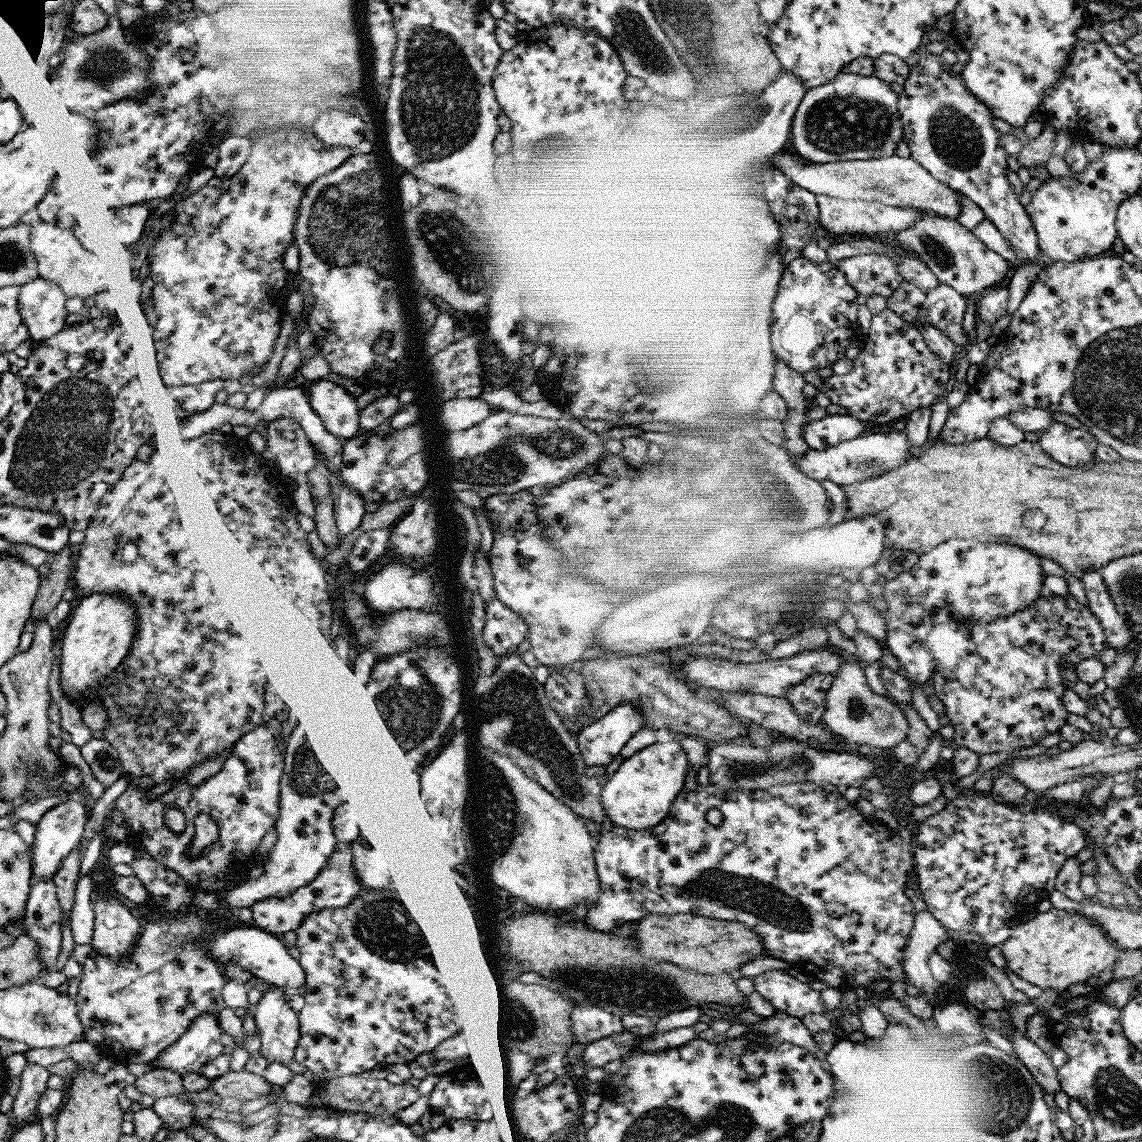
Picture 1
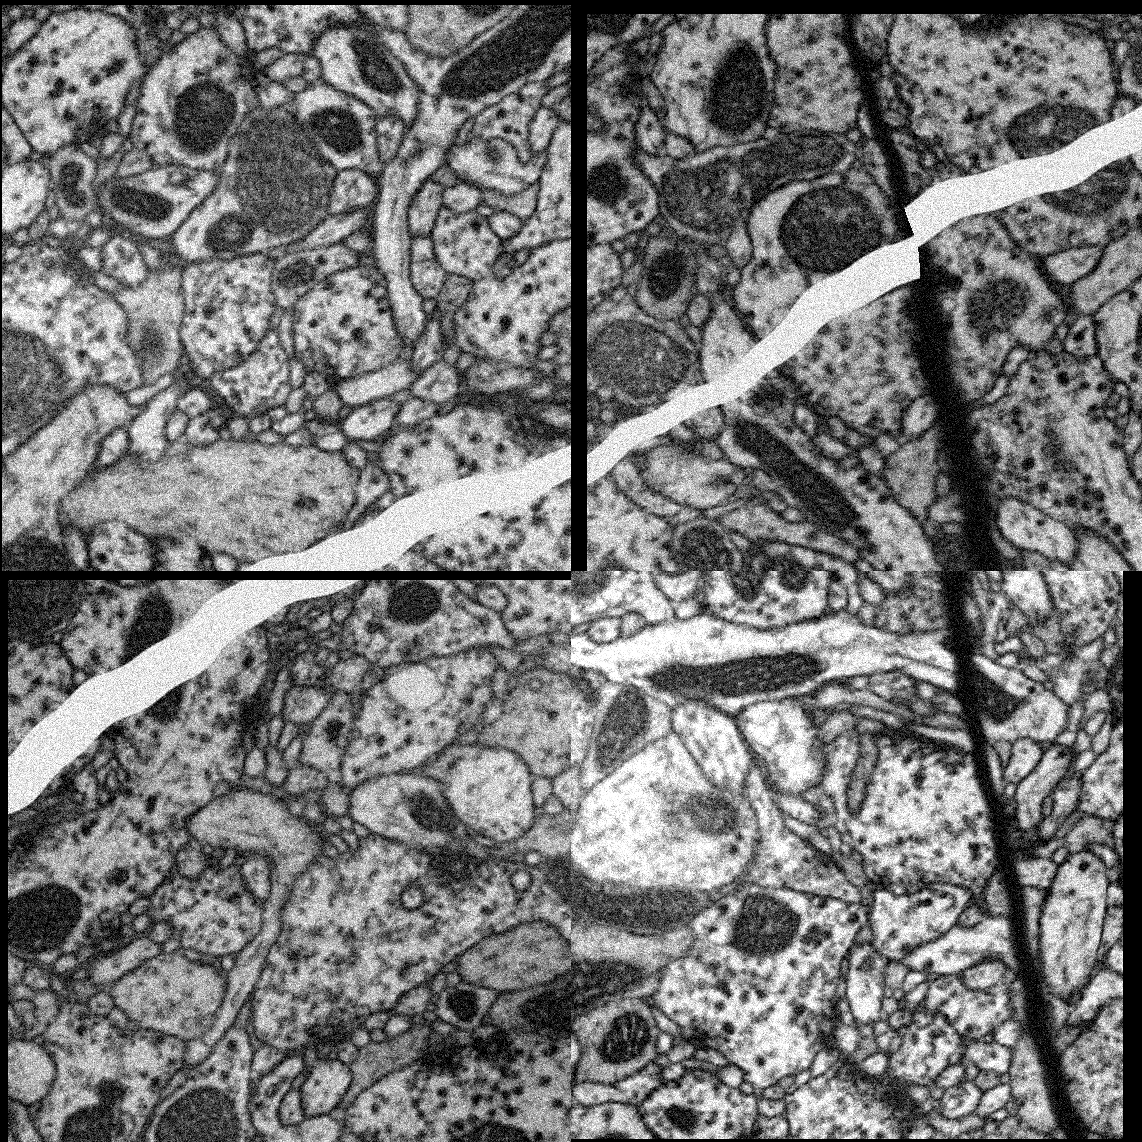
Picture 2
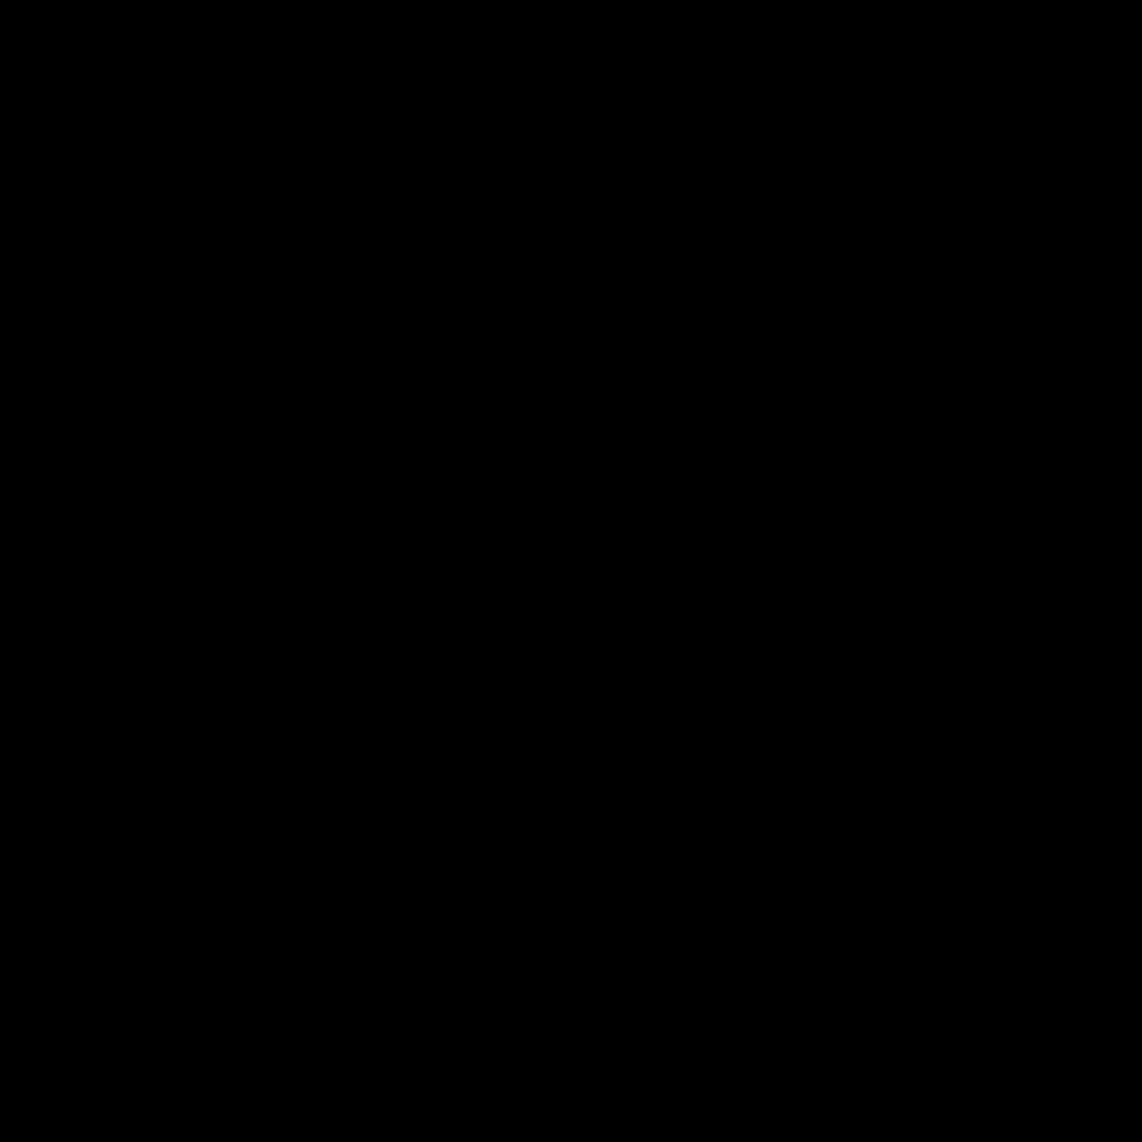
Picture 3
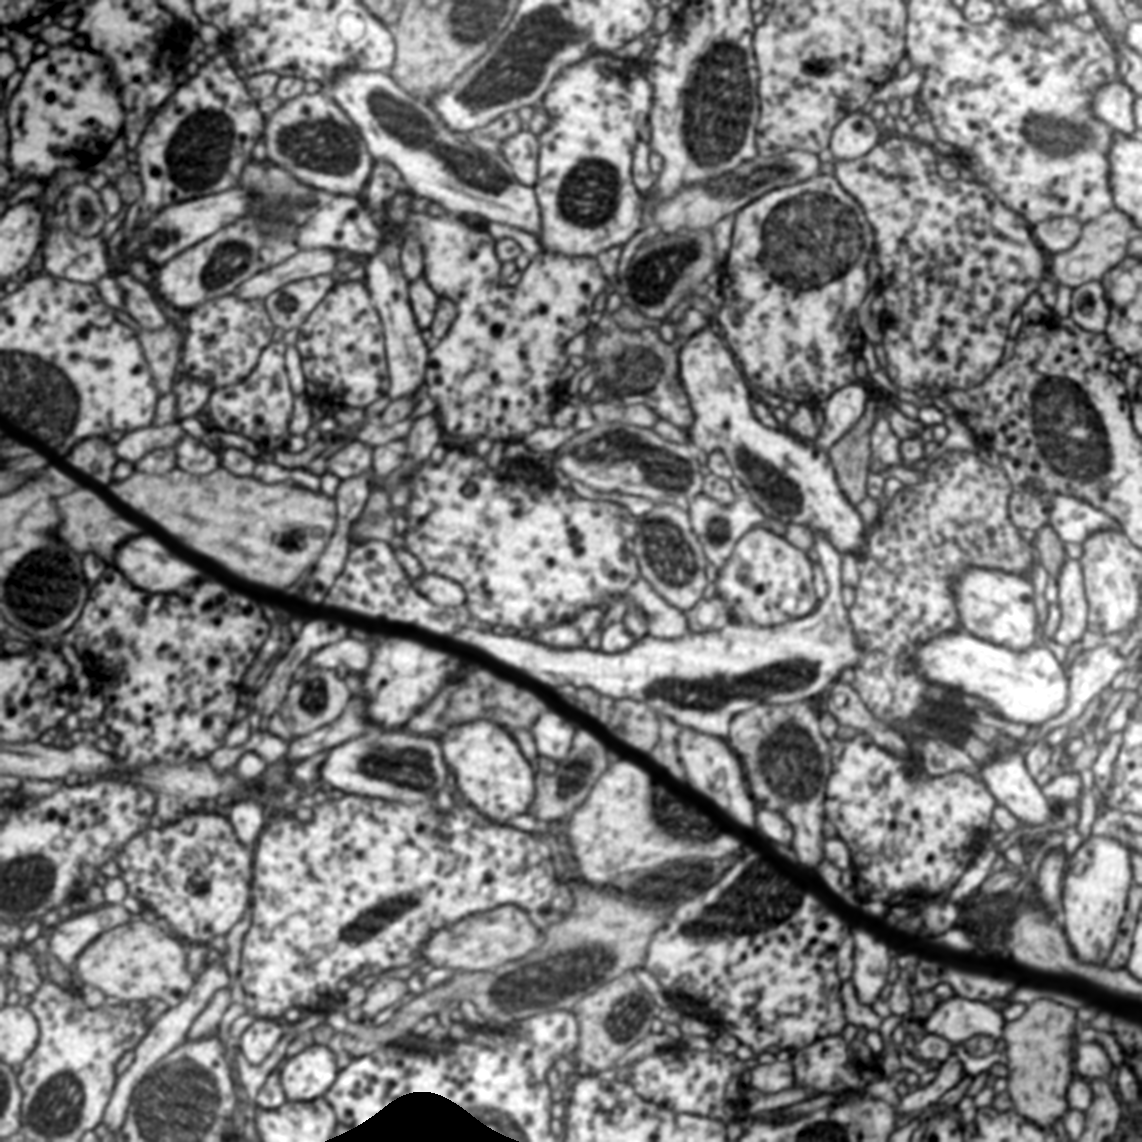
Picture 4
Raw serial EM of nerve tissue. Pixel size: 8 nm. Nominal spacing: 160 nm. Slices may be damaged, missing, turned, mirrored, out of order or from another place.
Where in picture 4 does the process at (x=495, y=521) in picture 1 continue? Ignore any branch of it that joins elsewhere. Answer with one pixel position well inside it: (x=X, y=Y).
(x=571, y=635)

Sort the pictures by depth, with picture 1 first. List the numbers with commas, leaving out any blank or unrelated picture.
1, 4, 2

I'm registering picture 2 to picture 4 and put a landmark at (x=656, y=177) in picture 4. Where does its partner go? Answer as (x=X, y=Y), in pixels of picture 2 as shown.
(x=672, y=162)

